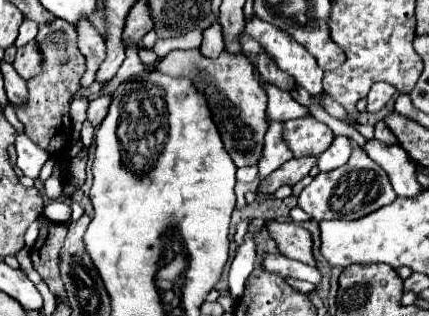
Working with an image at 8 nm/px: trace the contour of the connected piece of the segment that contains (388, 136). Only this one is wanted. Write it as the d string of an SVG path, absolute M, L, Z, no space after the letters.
M378 122L378 124L376 124L376 136L374 136L374 138L380 140L380 142L384 142L384 144L390 144L390 146L398 142L396 136L384 126L384 122Z

